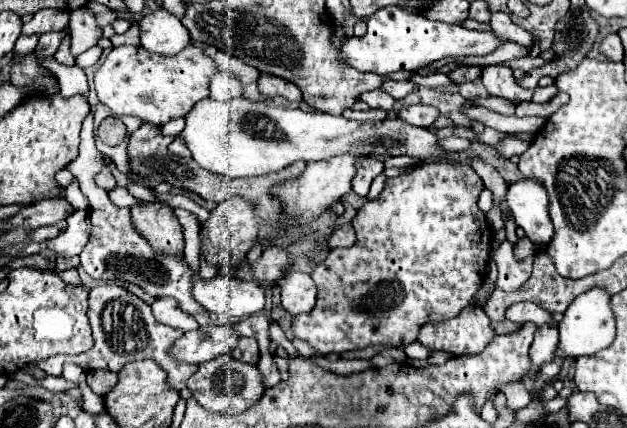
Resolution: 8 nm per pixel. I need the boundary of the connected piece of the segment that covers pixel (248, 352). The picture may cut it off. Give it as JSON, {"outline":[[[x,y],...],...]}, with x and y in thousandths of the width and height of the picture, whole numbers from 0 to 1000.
{"outline":[[[386,790],[380,799],[380,813],[373,813],[370,822],[373,836],[380,836],[383,846],[396,846],[396,850],[411,850],[415,841],[415,827],[411,827],[411,799],[408,794],[399,794],[399,790]]]}

